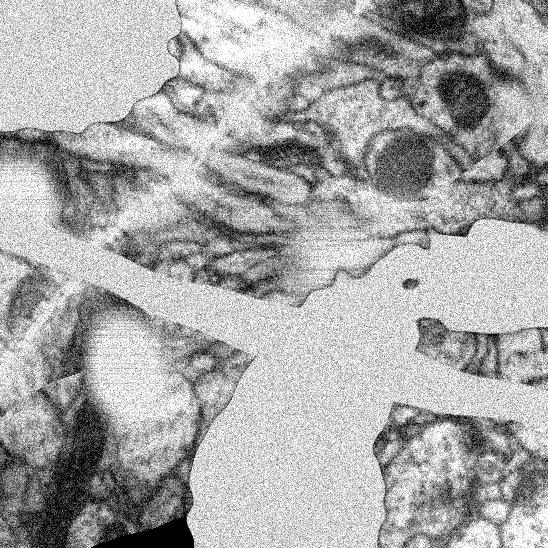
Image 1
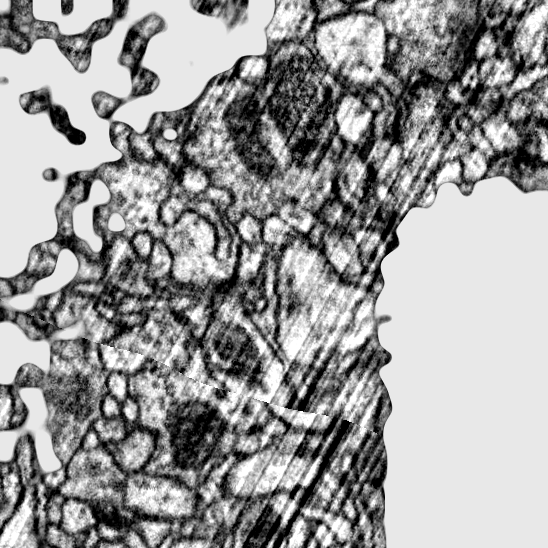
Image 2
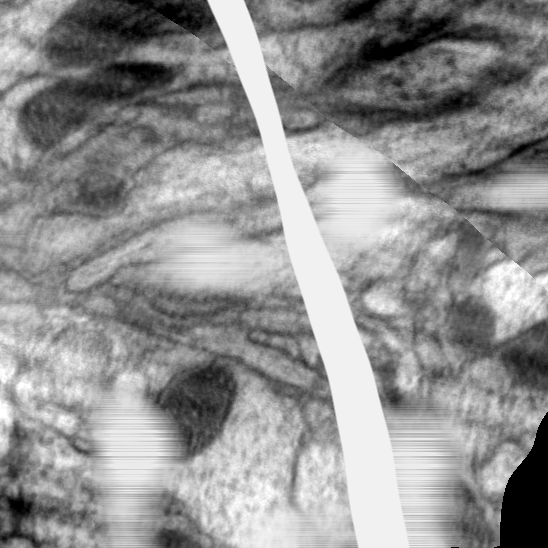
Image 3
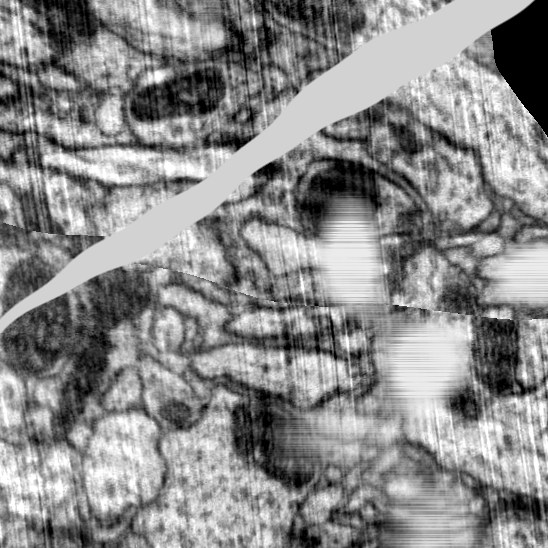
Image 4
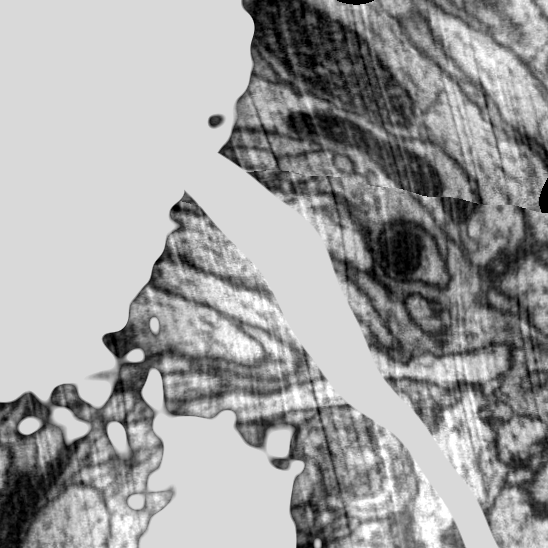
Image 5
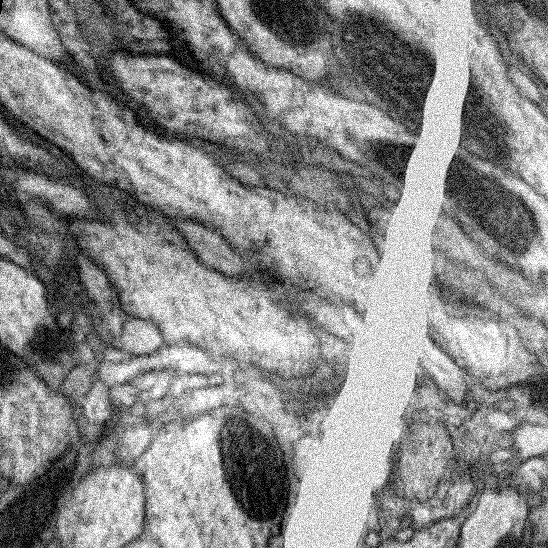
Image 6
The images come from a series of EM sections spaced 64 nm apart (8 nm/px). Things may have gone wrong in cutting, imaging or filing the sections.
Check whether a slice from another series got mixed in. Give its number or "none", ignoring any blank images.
2

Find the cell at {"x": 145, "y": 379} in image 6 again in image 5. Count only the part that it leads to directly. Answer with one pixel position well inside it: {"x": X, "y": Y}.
{"x": 123, "y": 401}

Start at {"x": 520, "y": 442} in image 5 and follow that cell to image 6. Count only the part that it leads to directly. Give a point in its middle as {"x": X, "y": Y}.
{"x": 533, "y": 473}

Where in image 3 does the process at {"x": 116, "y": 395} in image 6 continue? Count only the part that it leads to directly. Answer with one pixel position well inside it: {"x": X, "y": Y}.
{"x": 377, "y": 357}

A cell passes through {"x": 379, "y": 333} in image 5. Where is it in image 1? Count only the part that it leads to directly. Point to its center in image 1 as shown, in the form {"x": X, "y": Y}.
{"x": 253, "y": 176}

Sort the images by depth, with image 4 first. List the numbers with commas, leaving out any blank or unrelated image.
4, 1, 5, 3, 6

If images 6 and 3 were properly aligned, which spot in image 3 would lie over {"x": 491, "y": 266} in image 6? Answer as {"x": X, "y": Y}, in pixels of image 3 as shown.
{"x": 68, "y": 162}

